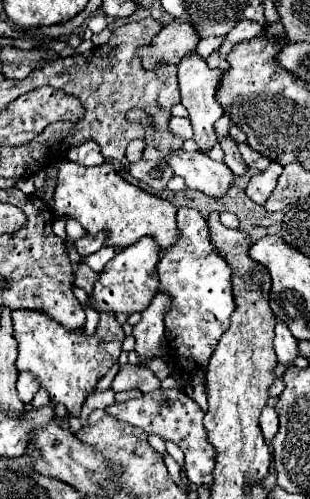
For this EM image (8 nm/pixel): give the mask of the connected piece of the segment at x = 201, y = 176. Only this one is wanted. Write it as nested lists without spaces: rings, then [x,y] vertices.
[[[175,151],[167,157],[167,165],[185,181],[189,189],[201,191],[215,199],[223,197],[235,179],[223,161],[213,161],[203,153]]]

